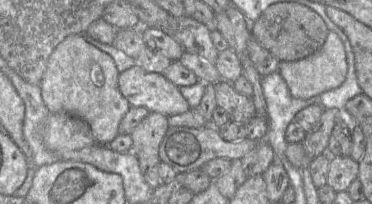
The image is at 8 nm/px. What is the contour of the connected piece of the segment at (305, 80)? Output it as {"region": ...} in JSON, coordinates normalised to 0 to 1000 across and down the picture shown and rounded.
{"region":[[[884,147],[871,216],[855,250],[798,299],[753,299],[747,358],[766,392],[790,480],[831,485],[911,426],[927,397],[933,338],[925,216],[901,157]]]}

